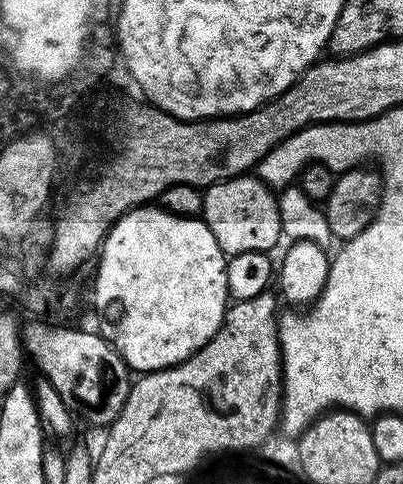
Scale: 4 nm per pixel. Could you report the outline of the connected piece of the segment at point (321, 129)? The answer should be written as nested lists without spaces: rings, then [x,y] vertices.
[[[324,122],[321,126],[306,126],[292,138],[267,151],[266,156],[257,164],[258,177],[271,188],[286,188],[302,175],[310,163],[307,161],[311,154],[319,161],[316,163],[339,172],[362,167],[364,163],[361,161],[361,138],[363,122]]]

